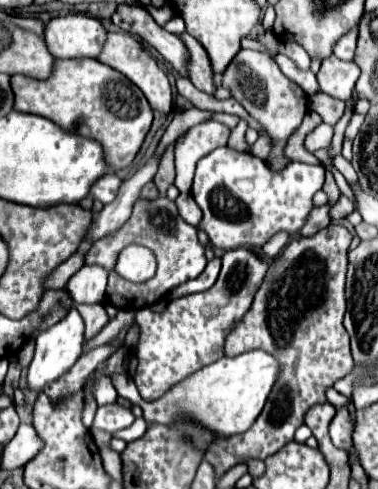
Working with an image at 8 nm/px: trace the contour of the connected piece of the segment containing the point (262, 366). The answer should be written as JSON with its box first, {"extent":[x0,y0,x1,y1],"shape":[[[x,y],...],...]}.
{"extent":[111,349,279,437],"shape":[[[255,349],[235,357],[223,357],[217,363],[203,367],[201,371],[197,371],[197,375],[185,379],[185,383],[177,383],[177,387],[169,391],[169,395],[163,395],[153,403],[143,401],[135,383],[127,374],[114,374],[111,380],[118,396],[127,398],[143,409],[143,419],[147,421],[147,425],[173,425],[177,423],[177,419],[181,419],[181,411],[189,411],[189,415],[197,415],[197,419],[201,419],[205,427],[213,427],[217,435],[229,437],[235,433],[245,433],[255,423],[273,385],[279,379],[279,373],[279,361],[263,349]]]}

